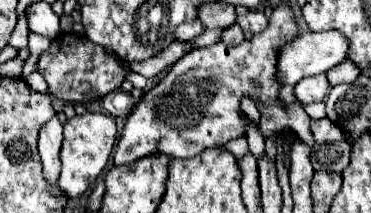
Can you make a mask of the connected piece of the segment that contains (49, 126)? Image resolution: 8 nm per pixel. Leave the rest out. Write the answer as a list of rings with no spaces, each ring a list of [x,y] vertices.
[[[55,114],[49,122],[41,126],[41,132],[39,132],[39,154],[41,154],[45,178],[51,182],[51,188],[55,194],[61,192],[57,188],[57,176],[61,170],[61,162],[59,162],[61,140],[63,140],[63,124],[59,122],[59,114]]]

